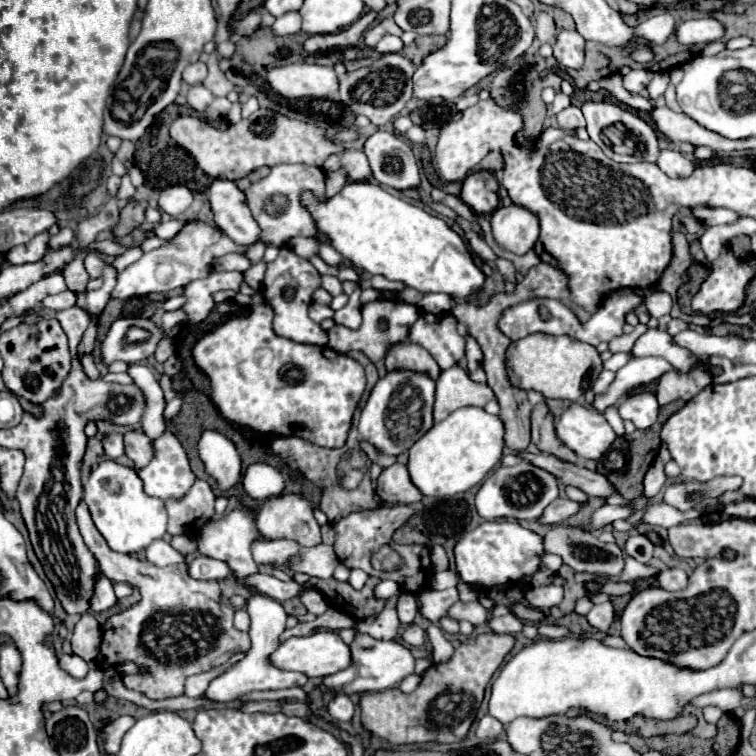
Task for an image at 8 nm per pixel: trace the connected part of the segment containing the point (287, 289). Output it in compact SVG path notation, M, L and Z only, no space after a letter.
M282 247L276 261L268 263L268 271L262 285L262 297L274 309L274 331L280 337L292 339L296 343L308 343L308 345L328 343L328 333L308 317L312 293L320 287L320 281L322 281L320 273L314 269L314 265L298 257L290 247Z

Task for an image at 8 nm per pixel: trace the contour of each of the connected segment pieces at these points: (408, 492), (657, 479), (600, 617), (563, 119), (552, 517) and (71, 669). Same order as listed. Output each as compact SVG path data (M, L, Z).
M394 463L392 467L382 469L376 481L376 495L386 505L396 503L416 503L422 499L422 493L412 485L408 469L404 463Z
M656 457L654 463L648 467L648 471L646 471L646 475L644 475L644 493L642 493L642 495L644 495L646 499L654 499L654 497L660 493L660 489L664 487L664 483L666 483L664 463L662 463L660 457Z
M606 601L606 603L594 605L594 607L590 609L590 613L586 615L586 619L588 619L588 623L590 623L592 627L596 627L600 633L608 631L610 623L614 621L614 607L612 607L612 603Z
M570 105L562 113L558 113L558 125L560 125L560 129L571 134L575 133L576 127L584 128L584 119L582 119L580 108Z
M558 497L556 501L552 501L546 509L544 509L544 515L540 515L540 523L542 525L558 525L558 523L564 523L570 515L578 513L580 511L580 505L570 501L568 497Z
M58 655L58 661L60 661L60 667L64 671L68 671L72 677L76 677L76 679L86 677L86 661L82 661L80 657L76 657L76 655Z

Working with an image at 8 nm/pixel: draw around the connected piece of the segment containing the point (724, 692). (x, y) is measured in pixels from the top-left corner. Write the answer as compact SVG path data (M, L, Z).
M720 689L720 691L710 691L708 695L698 695L692 699L694 707L706 707L706 705L716 705L724 713L736 713L736 717L742 717L742 713L752 705L750 699L742 697L738 689Z

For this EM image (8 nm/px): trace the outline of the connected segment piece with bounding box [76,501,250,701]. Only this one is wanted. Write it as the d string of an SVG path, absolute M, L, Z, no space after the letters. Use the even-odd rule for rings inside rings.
M84 501L76 507L76 523L84 543L96 557L100 571L110 581L124 581L138 587L142 593L138 603L110 615L106 623L102 623L102 641L98 649L100 669L114 669L120 667L120 663L144 667L144 673L124 675L124 687L158 701L180 697L184 695L184 683L190 675L220 667L230 659L230 651L244 651L250 647L248 633L236 631L230 619L230 611L234 609L222 605L220 585L216 581L196 581L188 577L186 563L154 567L148 561L112 551L94 527Z

